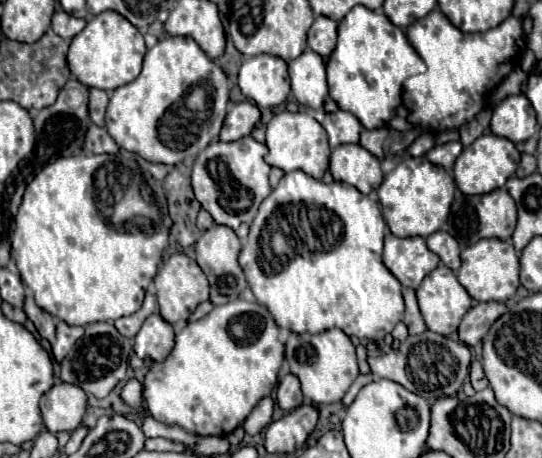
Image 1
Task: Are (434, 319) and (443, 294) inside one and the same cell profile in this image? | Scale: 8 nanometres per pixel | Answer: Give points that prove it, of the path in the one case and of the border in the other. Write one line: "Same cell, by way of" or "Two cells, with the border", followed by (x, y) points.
Same cell, by way of (434, 306)

